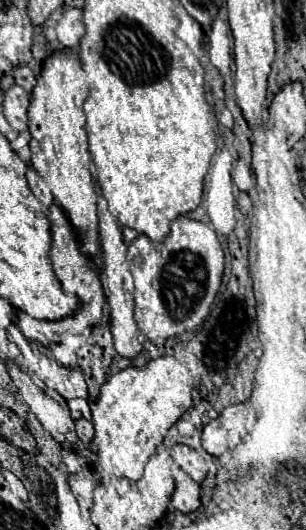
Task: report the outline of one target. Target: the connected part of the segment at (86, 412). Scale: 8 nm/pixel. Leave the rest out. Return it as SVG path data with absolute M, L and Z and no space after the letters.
M74 398L74 400L70 400L68 404L70 404L70 412L72 412L72 418L74 418L74 420L92 418L90 406L88 406L88 400L86 400L86 398Z

